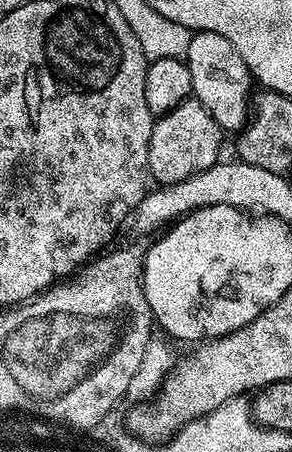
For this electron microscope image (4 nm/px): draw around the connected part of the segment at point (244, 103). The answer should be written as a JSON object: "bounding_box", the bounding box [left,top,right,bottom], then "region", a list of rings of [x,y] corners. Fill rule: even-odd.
{"bounding_box":[183,30,255,131],"region":[[[202,30],[194,33],[191,44],[187,48],[187,56],[183,60],[191,72],[192,97],[201,102],[203,108],[207,108],[207,112],[211,112],[213,119],[221,125],[222,131],[240,131],[251,118],[251,113],[249,114],[249,89],[255,86],[255,79],[250,74],[249,65],[243,60],[243,56],[239,56],[235,44],[231,44],[231,40],[227,40],[215,32]]]}

